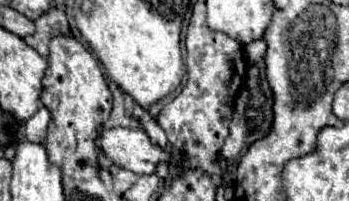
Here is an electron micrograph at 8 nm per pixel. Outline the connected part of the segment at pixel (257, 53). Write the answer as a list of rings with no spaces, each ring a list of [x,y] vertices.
[[[263,39],[249,43],[249,45],[245,47],[245,57],[247,57],[247,63],[249,63],[249,65],[255,65],[255,61],[263,59],[265,49],[267,49],[267,45],[265,45],[265,41],[263,41]]]

